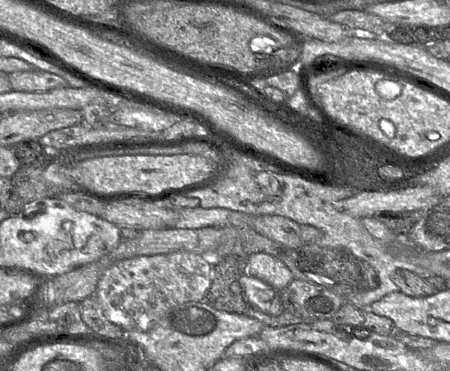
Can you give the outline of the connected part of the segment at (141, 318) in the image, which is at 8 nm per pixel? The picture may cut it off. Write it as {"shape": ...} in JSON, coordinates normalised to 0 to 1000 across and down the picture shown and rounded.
{"shape":[[[389,677],[304,690],[253,712],[222,747],[211,798],[240,865],[276,892],[324,895],[387,830],[453,809],[469,763],[471,717],[464,690]]]}

